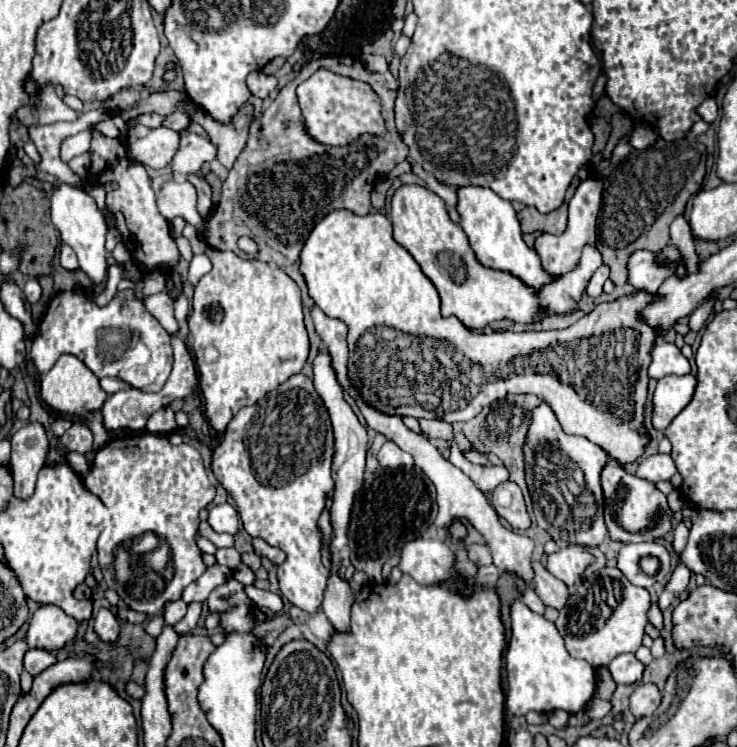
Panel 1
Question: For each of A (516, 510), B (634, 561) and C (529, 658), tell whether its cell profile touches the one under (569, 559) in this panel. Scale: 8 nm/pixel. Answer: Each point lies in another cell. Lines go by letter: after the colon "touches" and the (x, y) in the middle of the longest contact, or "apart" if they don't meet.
A: apart
B: apart
C: apart

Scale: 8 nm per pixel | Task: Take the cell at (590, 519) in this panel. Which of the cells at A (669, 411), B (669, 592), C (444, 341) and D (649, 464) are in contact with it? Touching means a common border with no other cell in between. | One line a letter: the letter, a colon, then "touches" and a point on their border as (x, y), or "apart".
A: apart
B: apart
C: touches (575, 434)
D: apart

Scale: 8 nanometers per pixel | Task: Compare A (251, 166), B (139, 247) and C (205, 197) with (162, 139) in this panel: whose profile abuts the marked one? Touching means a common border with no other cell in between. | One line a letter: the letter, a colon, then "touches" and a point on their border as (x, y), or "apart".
A: apart
B: touches (134, 159)
C: apart

